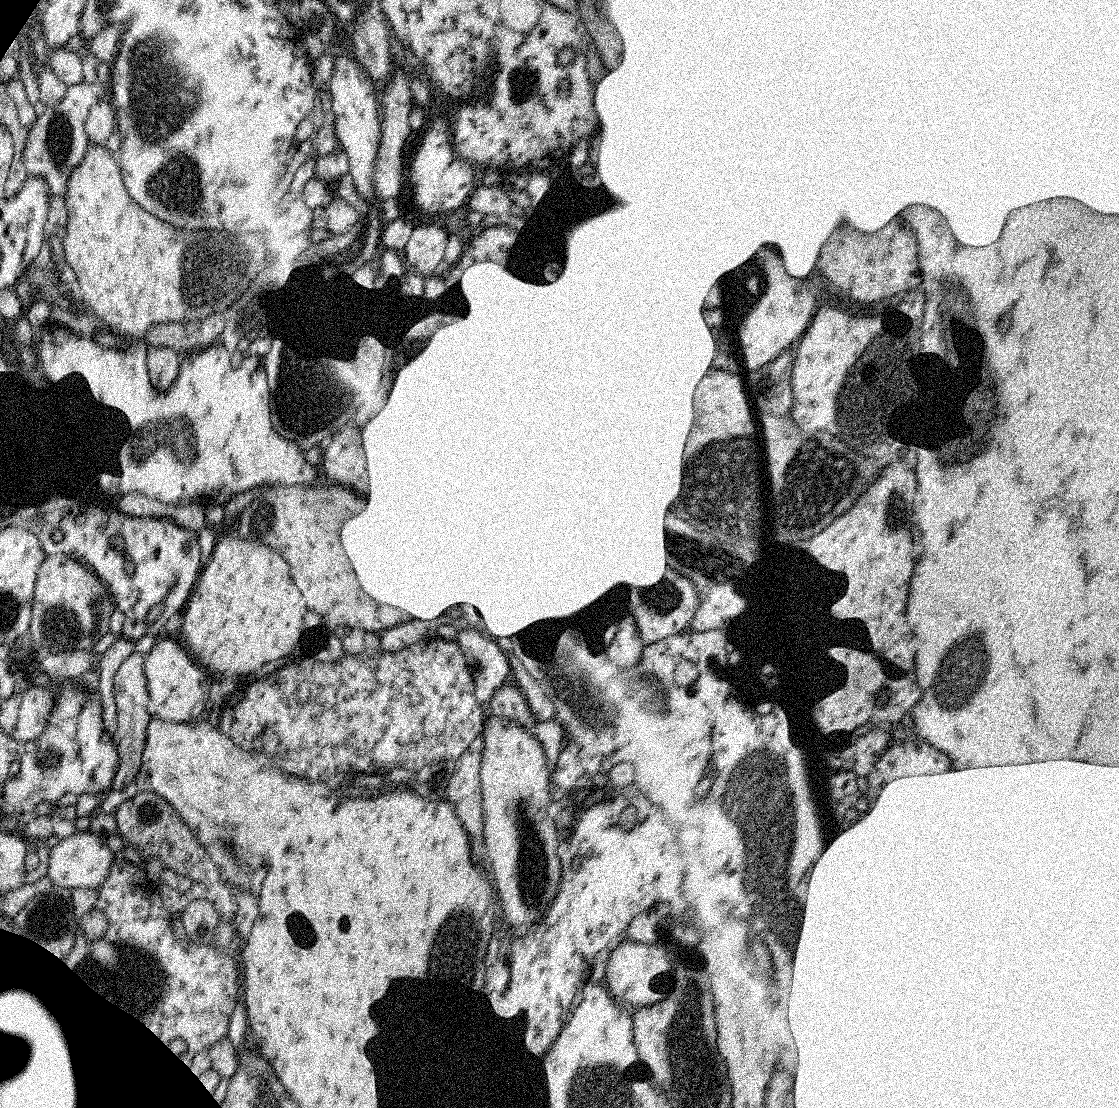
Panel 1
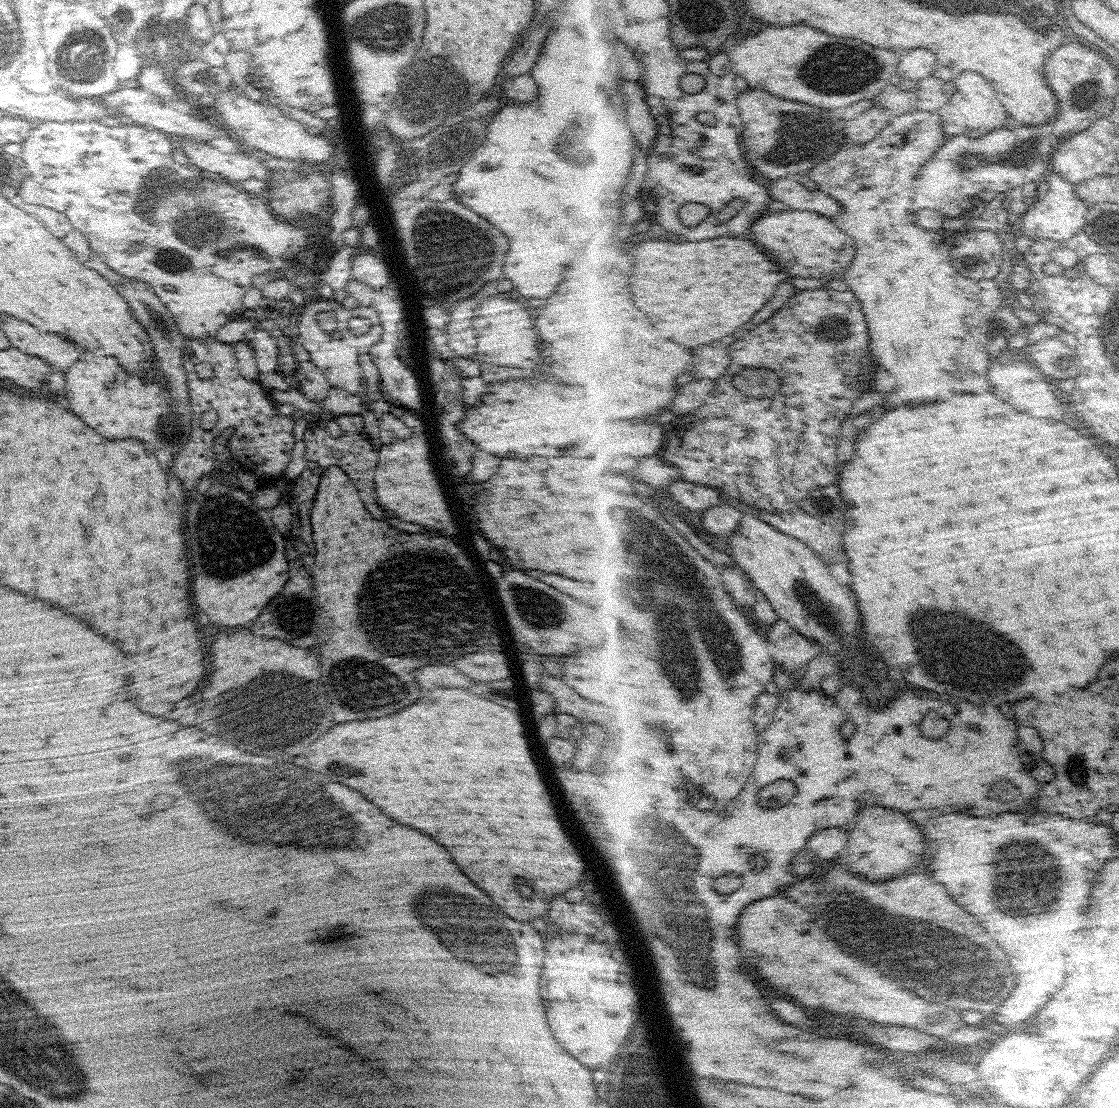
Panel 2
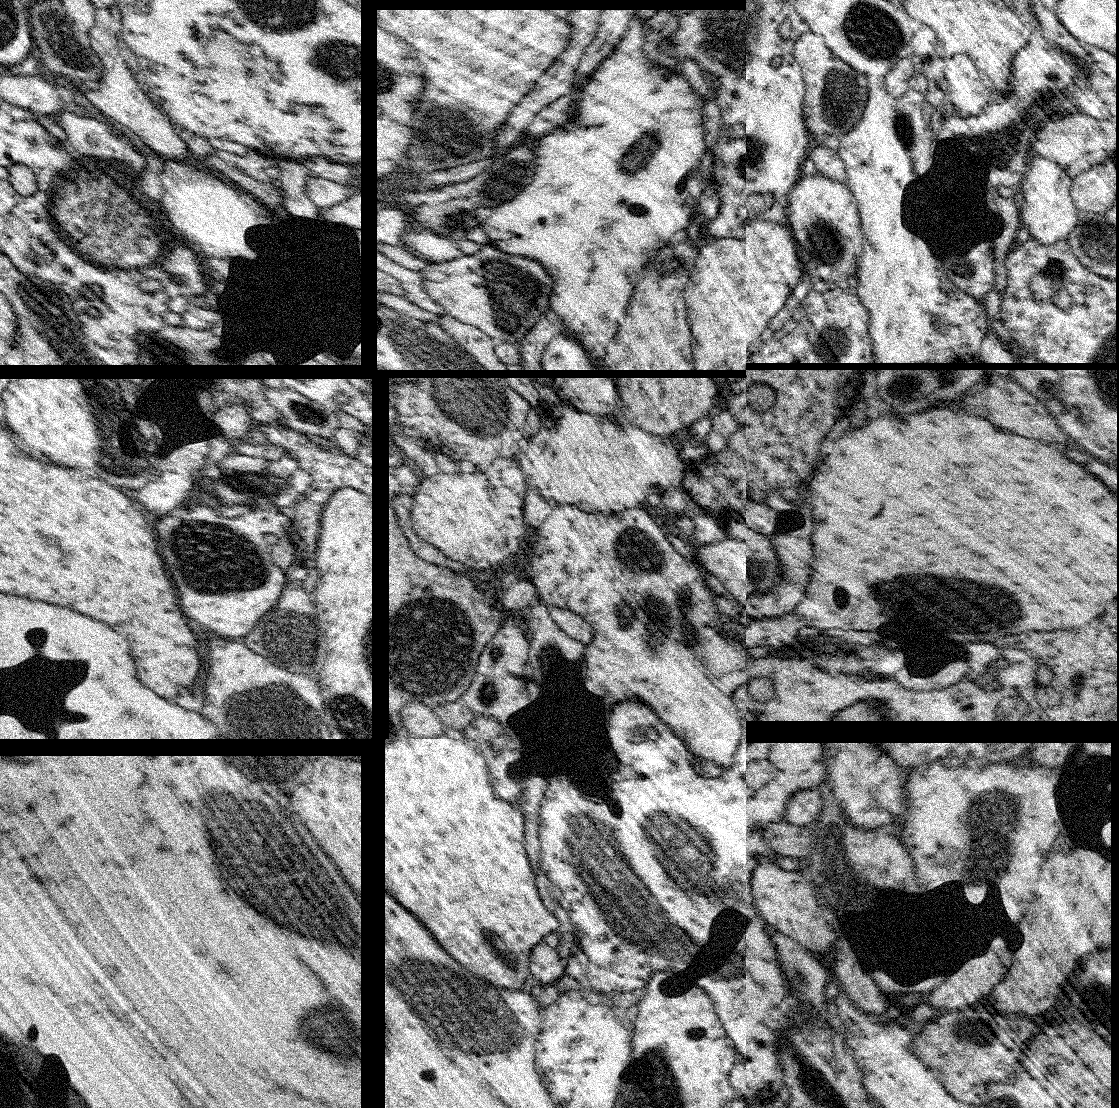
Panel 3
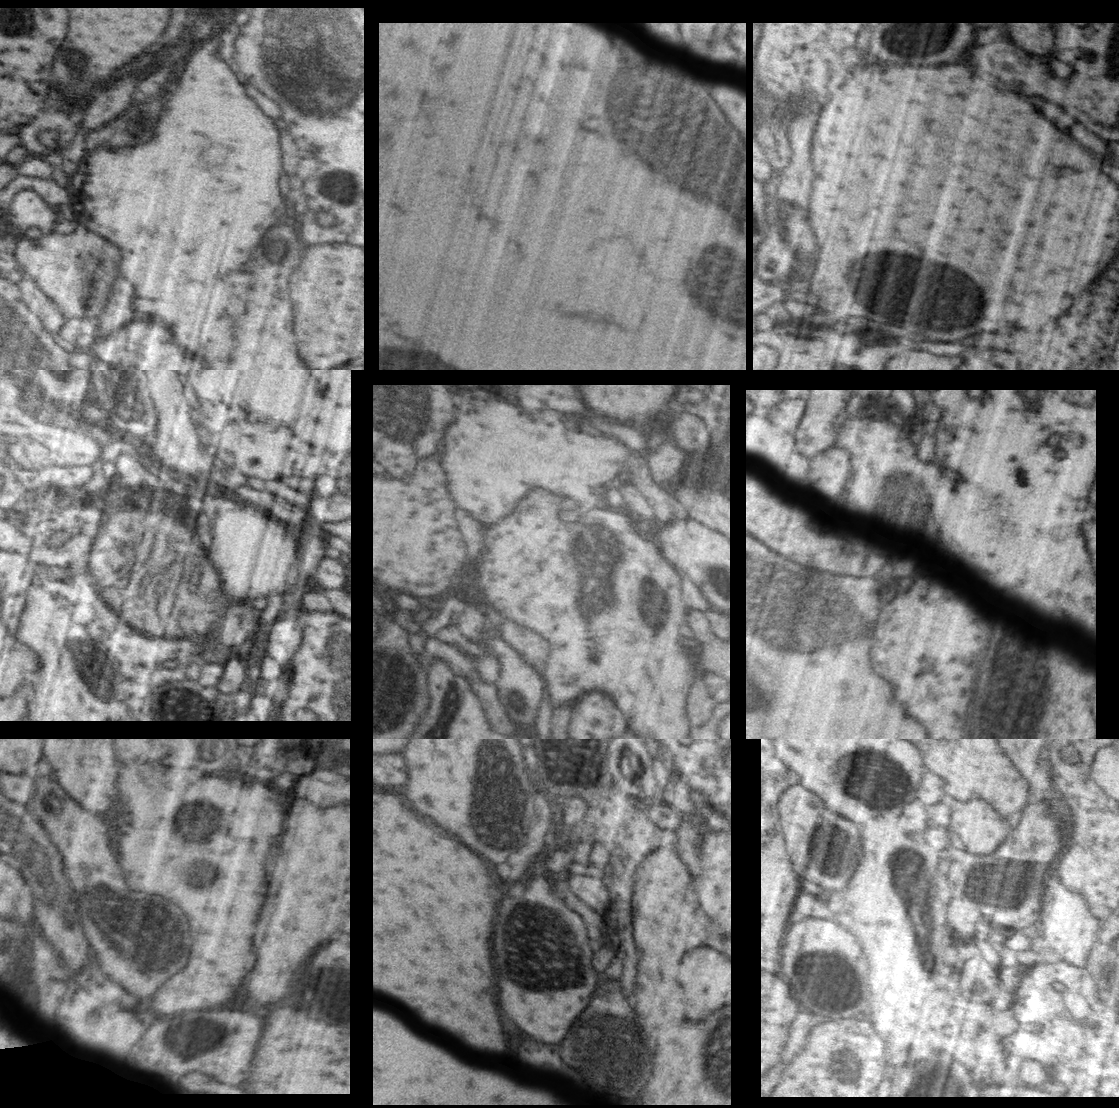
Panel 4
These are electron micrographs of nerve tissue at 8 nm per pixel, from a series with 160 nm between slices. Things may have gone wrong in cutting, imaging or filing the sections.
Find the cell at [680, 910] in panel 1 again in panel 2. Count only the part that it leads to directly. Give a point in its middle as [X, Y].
[720, 1059]

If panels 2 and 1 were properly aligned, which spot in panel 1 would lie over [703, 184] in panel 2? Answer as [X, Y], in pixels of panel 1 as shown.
[143, 560]

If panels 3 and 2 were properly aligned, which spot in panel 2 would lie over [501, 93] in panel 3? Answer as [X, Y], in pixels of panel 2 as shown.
[472, 41]

